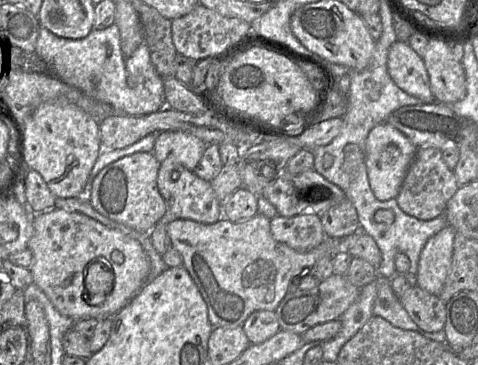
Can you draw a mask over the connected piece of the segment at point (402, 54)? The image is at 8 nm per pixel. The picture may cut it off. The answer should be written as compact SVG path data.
M395 41L388 52L387 69L394 83L423 103L434 102L422 57L407 42Z

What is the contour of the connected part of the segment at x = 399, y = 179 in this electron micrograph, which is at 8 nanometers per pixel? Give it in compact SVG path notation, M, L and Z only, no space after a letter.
M387 122L372 128L365 142L365 164L370 188L379 201L396 198L417 147L397 128Z

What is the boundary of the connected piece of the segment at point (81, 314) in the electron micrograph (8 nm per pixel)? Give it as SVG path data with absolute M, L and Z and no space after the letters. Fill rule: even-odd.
M52 209L35 214L33 217L33 235L28 242L27 248L31 250L33 255L32 263L29 267L33 282L45 293L61 314L73 319L98 319L114 315L146 284L147 276L150 272L149 258L137 240L119 230L110 229L78 212ZM99 257L103 257L109 262L114 280L112 290L104 296L103 302L93 305L87 303L82 296L84 291L88 296L91 296L84 286L84 277L88 267L96 262L96 258Z

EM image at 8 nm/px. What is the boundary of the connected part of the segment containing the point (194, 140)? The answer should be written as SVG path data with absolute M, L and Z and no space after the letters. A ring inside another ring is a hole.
M166 131L157 135L152 152L160 163L165 159L173 159L193 171L206 146L201 139L190 133Z

